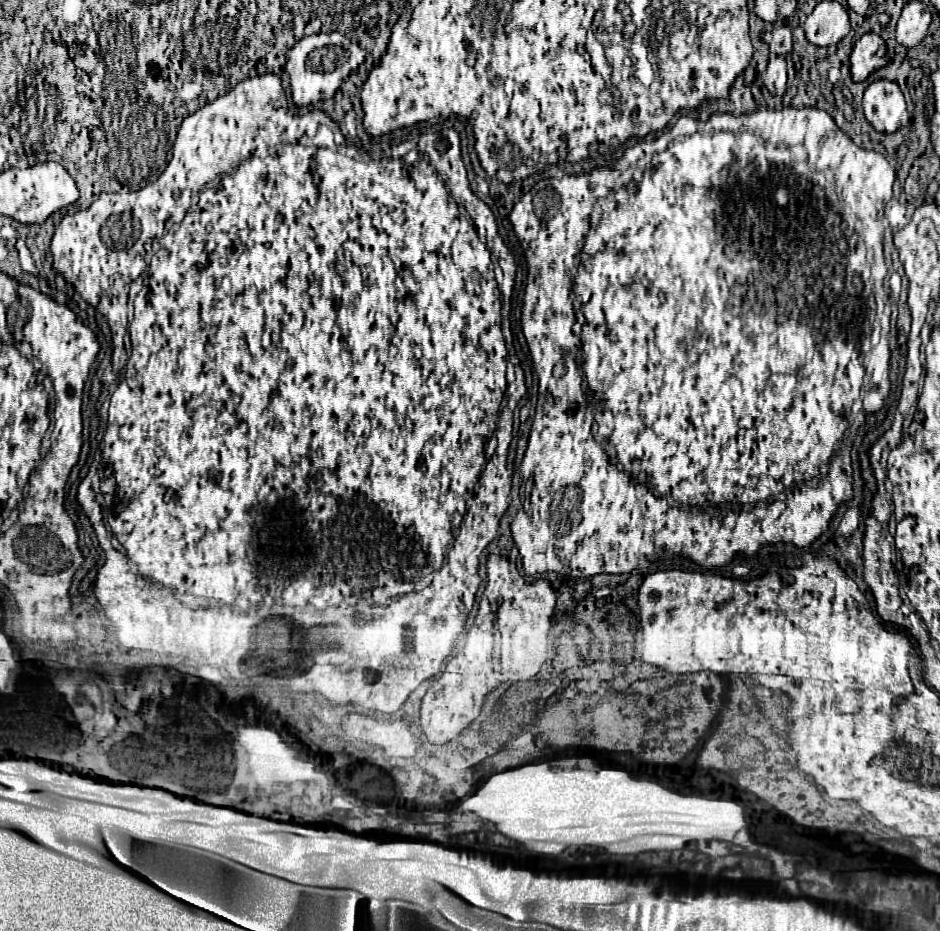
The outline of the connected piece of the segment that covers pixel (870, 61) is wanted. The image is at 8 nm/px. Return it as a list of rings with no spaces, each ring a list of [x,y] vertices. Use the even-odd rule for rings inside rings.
[[[864,34],[856,40],[854,50],[850,54],[850,72],[854,82],[864,82],[872,72],[888,64],[886,42],[878,34]]]

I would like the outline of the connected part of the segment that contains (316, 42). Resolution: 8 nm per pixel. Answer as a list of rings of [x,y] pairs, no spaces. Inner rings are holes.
[[[340,32],[330,34],[314,34],[302,38],[292,50],[288,50],[288,64],[286,72],[290,74],[290,88],[292,100],[296,106],[310,106],[322,100],[330,100],[344,80],[358,70],[358,66],[366,60],[368,52],[358,44],[346,38]]]

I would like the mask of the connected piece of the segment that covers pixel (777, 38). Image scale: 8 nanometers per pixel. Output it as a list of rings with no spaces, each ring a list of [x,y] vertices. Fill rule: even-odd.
[[[786,24],[774,28],[771,37],[769,49],[772,50],[774,54],[786,56],[788,52],[792,52],[792,30],[788,28]]]

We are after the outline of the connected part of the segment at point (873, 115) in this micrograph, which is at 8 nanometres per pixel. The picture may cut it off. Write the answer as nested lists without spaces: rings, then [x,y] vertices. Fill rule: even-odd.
[[[878,80],[864,90],[864,114],[866,120],[878,132],[896,132],[908,124],[908,112],[904,94],[896,82]]]

